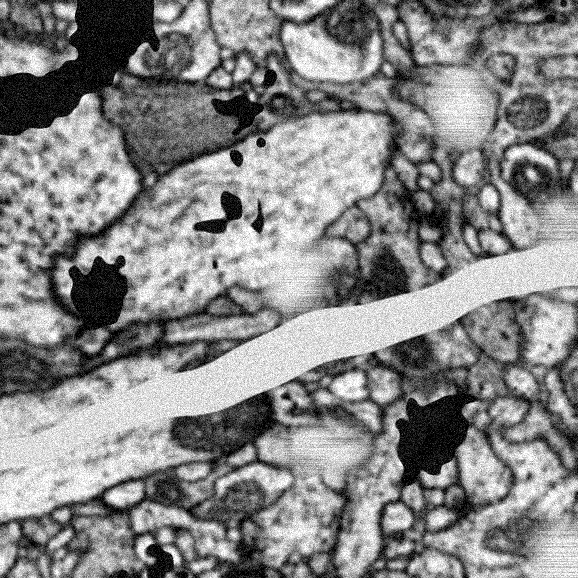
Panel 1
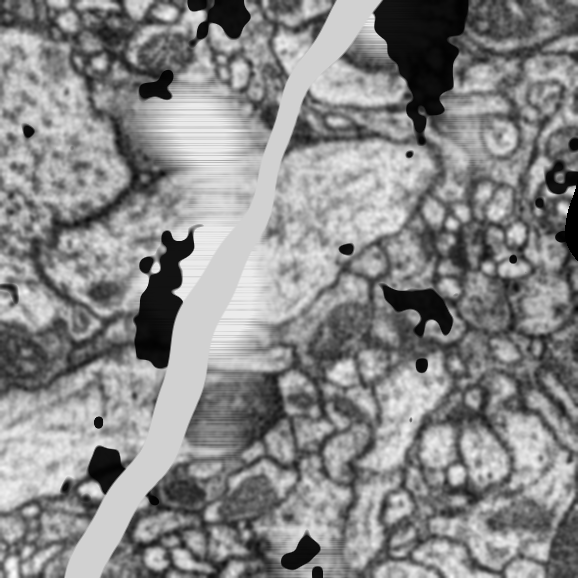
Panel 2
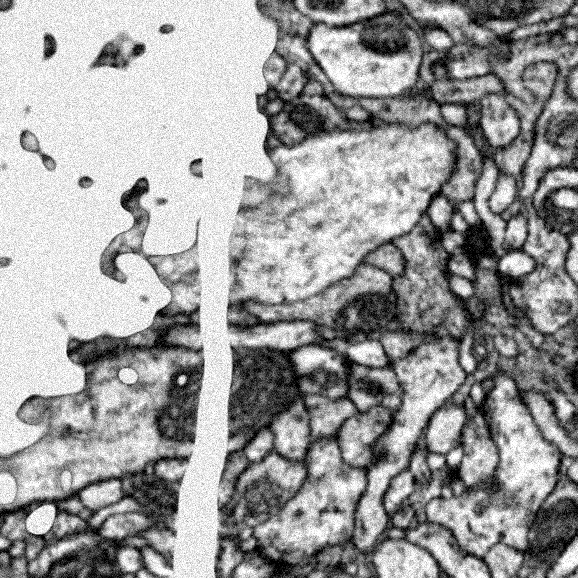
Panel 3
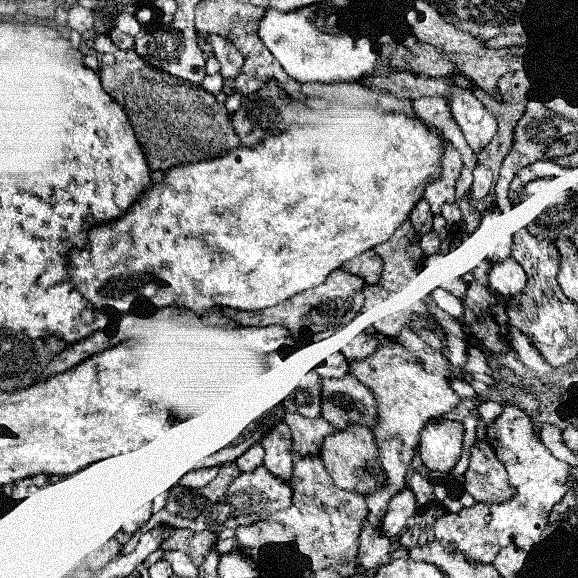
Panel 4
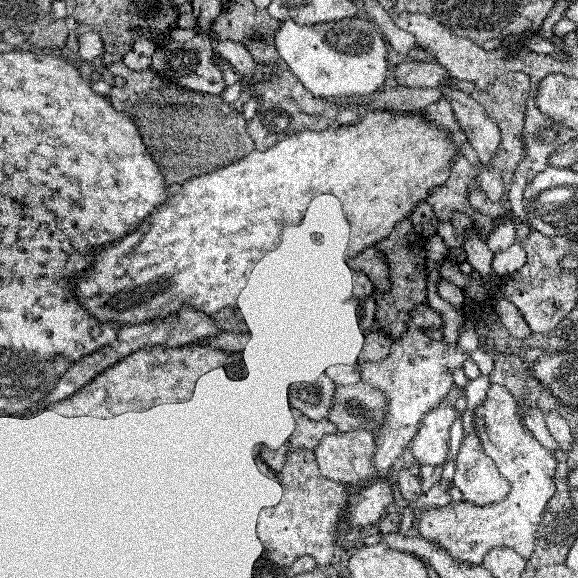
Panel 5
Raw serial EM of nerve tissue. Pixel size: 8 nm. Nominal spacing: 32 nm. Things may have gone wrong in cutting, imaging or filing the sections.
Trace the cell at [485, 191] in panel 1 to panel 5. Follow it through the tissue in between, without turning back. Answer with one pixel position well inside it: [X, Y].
[505, 235]

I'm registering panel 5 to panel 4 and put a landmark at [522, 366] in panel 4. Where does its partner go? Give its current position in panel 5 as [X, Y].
[504, 334]

